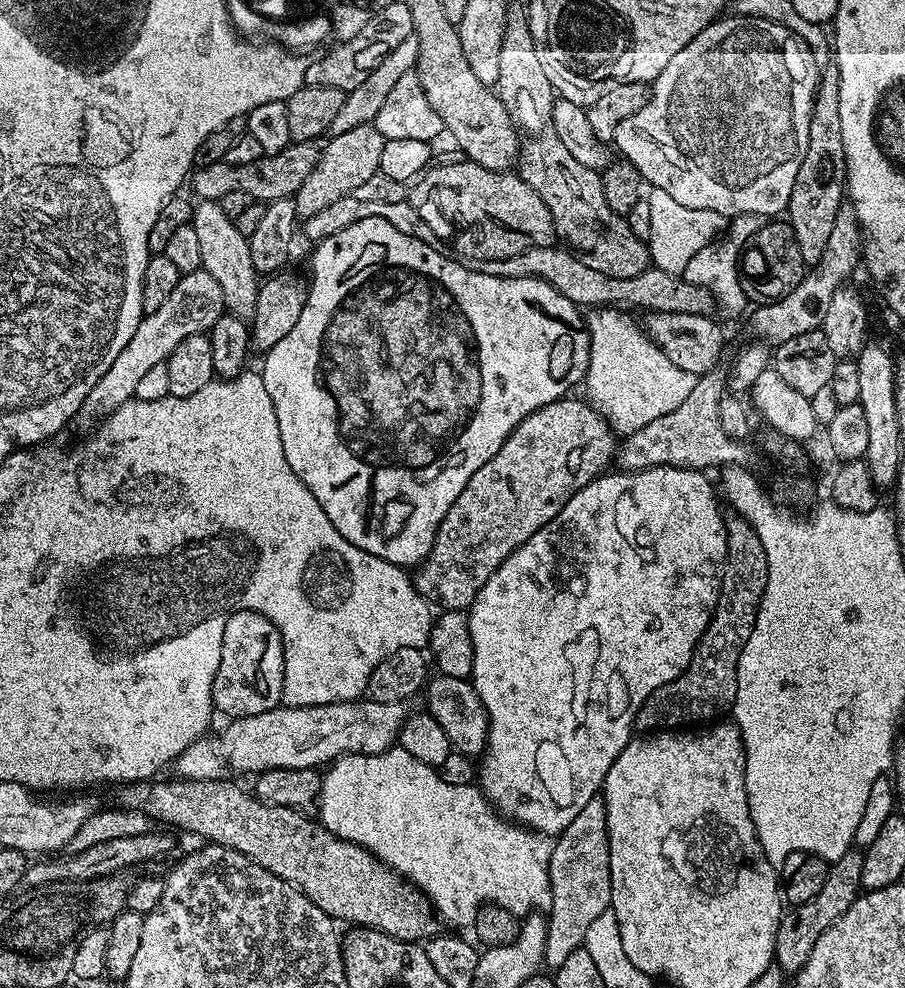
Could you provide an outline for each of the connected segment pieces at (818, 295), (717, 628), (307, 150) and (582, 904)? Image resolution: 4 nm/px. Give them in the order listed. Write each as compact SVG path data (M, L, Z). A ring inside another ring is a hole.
M850 204L841 205L835 218L833 231L826 242L825 253L804 275L803 280L790 294L777 301L759 305L751 318L750 328L754 336L765 343L778 346L798 334L806 334L821 329L831 305L836 288L843 287L848 275L862 260L862 233L857 222L856 209Z
M739 514L729 515L728 526L728 563L724 566L724 579L720 582L720 597L716 603L714 614L694 650L688 670L678 680L663 687L658 692L651 692L646 702L636 715L635 727L644 730L676 730L679 724L692 724L695 720L708 720L720 711L727 709L736 698L736 667L738 658L750 638L750 630L754 630L754 622L758 614L758 606L762 594L766 590L768 563L762 550L758 534L749 526L748 521Z
M293 142L282 150L265 154L258 163L250 166L234 166L224 163L223 160L202 164L191 173L190 185L192 184L200 200L220 202L225 199L223 196L232 196L235 192L245 192L248 198L256 202L292 198L320 160L321 149L316 147L312 142Z
M597 798L586 802L586 806L566 826L566 830L555 837L552 851L547 853L546 867L548 869L548 892L552 896L552 916L547 917L548 937L544 947L544 964L555 970L566 962L569 954L574 954L583 945L584 939L590 934L592 923L603 912L609 911L612 903L612 875L608 873L608 809L603 799Z

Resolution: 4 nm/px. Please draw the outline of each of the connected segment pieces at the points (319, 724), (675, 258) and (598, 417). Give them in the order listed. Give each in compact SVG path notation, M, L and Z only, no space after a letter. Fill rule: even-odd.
M361 698L347 700L344 704L323 704L322 706L302 706L301 708L277 706L262 714L237 716L229 723L232 724L229 728L221 730L220 736L212 736L213 734L198 736L181 756L176 757L175 775L182 780L222 780L231 776L244 776L247 772L259 774L279 768L319 769L342 756L353 754L377 756L387 752L397 743L400 728L410 715L408 707L407 703L383 704L371 698Z
M651 187L646 194L651 209L649 259L653 267L675 276L683 275L686 264L702 247L711 244L727 229L728 218L712 210L695 210L679 205L666 190Z
M565 398L555 400L538 410L534 410L518 427L502 442L498 454L486 462L466 482L466 490L454 498L454 504L447 511L437 528L434 546L421 568L415 573L416 589L431 603L438 602L445 611L465 611L472 607L474 598L482 586L502 566L502 562L511 552L518 550L546 522L550 522L570 502L570 498L582 486L605 471L608 463L613 463L618 452L618 436L612 431L604 415L587 399L572 400Z

